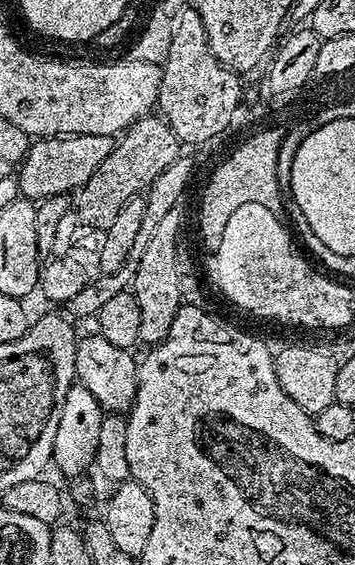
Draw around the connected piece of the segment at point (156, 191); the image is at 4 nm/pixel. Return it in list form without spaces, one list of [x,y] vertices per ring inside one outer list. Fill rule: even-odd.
[[[181,155],[175,159],[170,166],[164,168],[160,175],[157,175],[149,189],[145,190],[146,206],[144,207],[144,220],[140,227],[140,232],[136,234],[136,243],[132,243],[132,251],[128,253],[128,259],[124,263],[124,267],[120,267],[120,271],[98,275],[95,281],[93,278],[93,280],[86,284],[84,291],[77,292],[72,300],[65,302],[65,312],[71,318],[97,318],[100,307],[104,307],[104,303],[108,303],[116,295],[127,292],[133,286],[136,279],[136,267],[140,267],[140,259],[144,256],[144,250],[152,240],[153,233],[156,232],[156,226],[168,216],[168,211],[179,208],[180,202],[178,200],[185,195],[186,188],[190,185],[190,176],[194,173],[194,165],[186,157],[186,155]]]

